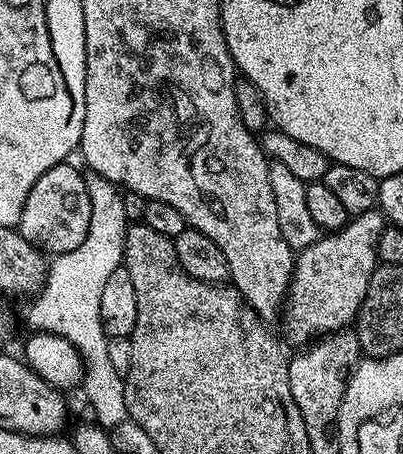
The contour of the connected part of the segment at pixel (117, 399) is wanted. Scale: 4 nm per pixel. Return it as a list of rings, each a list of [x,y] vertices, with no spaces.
[[[90,171],[84,172],[83,178],[85,179],[85,191],[89,191],[89,232],[85,235],[85,240],[81,242],[81,247],[73,247],[73,251],[60,253],[50,262],[47,270],[47,282],[38,293],[34,294],[32,301],[35,302],[27,309],[27,325],[28,330],[36,333],[52,333],[73,345],[83,358],[84,371],[81,390],[83,389],[88,403],[91,404],[91,413],[95,416],[92,417],[94,424],[111,431],[114,430],[114,425],[119,425],[122,421],[126,422],[128,416],[125,407],[125,387],[123,386],[125,377],[124,374],[114,369],[113,363],[109,359],[107,350],[109,338],[101,323],[101,294],[109,275],[113,275],[113,271],[117,271],[117,267],[123,264],[125,235],[129,222],[125,217],[122,202],[124,194],[113,182],[105,179],[99,173]]]

